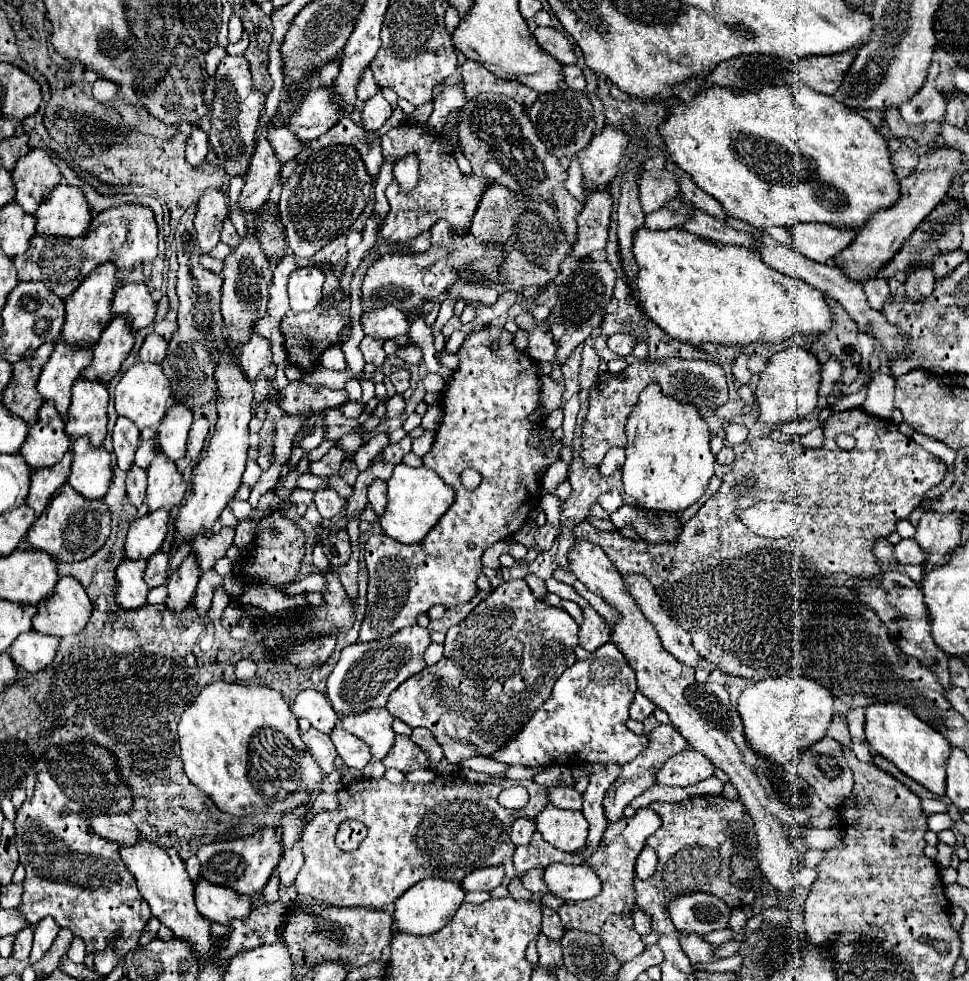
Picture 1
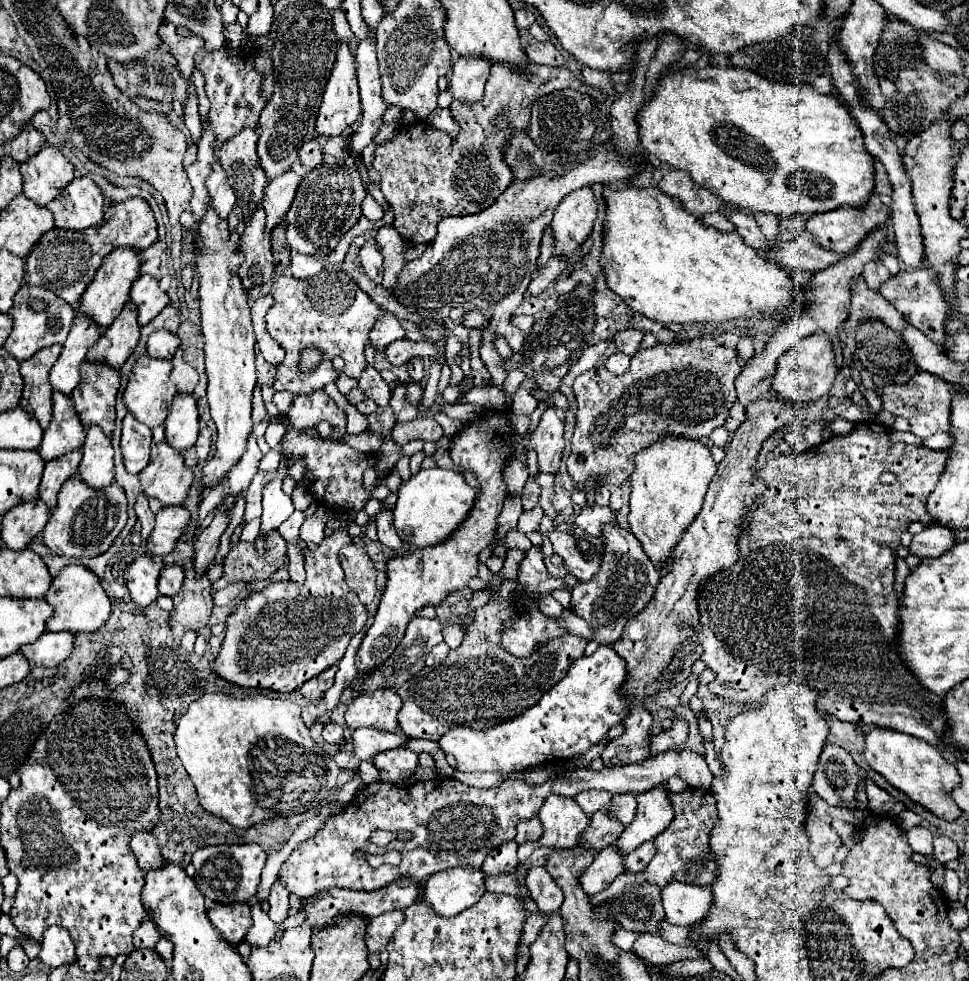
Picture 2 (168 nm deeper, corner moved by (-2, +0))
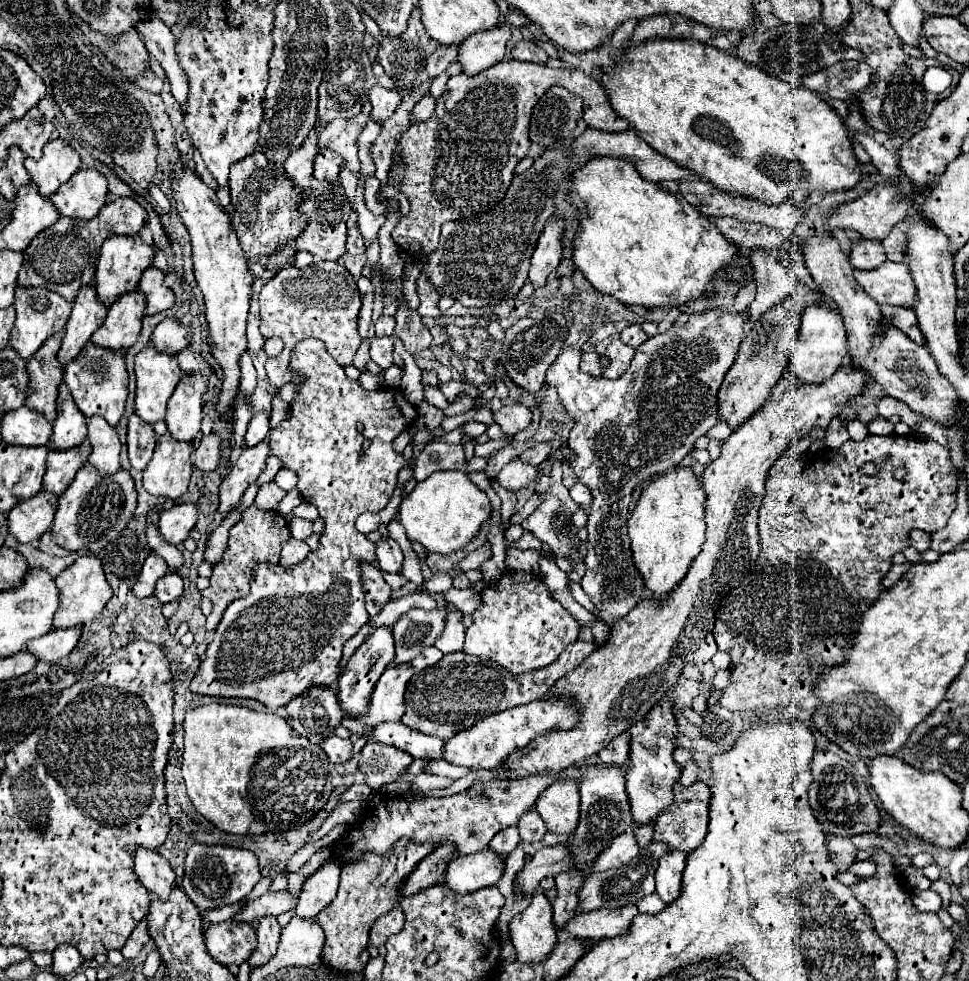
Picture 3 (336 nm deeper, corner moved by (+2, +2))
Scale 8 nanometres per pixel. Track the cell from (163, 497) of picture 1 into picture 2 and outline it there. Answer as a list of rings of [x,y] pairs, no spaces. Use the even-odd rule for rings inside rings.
[[[165,441],[153,445],[151,461],[139,473],[145,495],[159,499],[163,505],[183,505],[193,477],[193,471],[183,463],[183,455]]]

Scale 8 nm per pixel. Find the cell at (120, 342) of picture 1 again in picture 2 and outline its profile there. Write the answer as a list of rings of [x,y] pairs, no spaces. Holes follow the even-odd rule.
[[[129,301],[119,317],[109,325],[109,329],[99,337],[99,341],[89,349],[87,361],[97,361],[121,369],[127,357],[135,351],[139,341],[137,305]]]

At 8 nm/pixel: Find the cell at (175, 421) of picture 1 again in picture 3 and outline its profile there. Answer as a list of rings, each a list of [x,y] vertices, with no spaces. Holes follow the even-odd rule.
[[[185,375],[177,383],[167,403],[165,423],[173,439],[193,441],[199,433],[203,393],[207,391],[207,379],[201,375]]]

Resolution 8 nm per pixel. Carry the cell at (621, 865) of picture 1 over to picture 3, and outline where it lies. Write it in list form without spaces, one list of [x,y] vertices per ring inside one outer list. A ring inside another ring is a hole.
[[[665,697],[653,707],[653,713],[645,717],[645,721],[633,725],[629,729],[631,733],[631,757],[633,769],[625,773],[627,779],[627,795],[631,803],[631,815],[633,823],[637,827],[653,823],[661,813],[665,813],[673,805],[673,785],[679,779],[681,769],[673,761],[673,749],[675,749],[675,737],[677,737],[677,725],[675,717],[671,713],[671,701]]]

